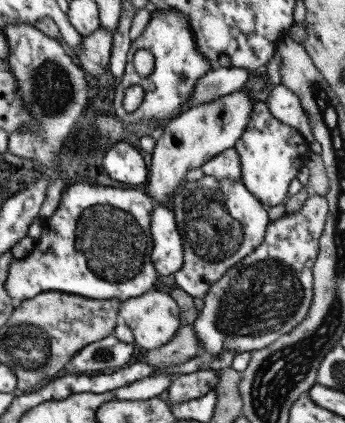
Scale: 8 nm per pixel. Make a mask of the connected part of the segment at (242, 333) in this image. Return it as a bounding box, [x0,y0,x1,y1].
[191,194,328,354]

